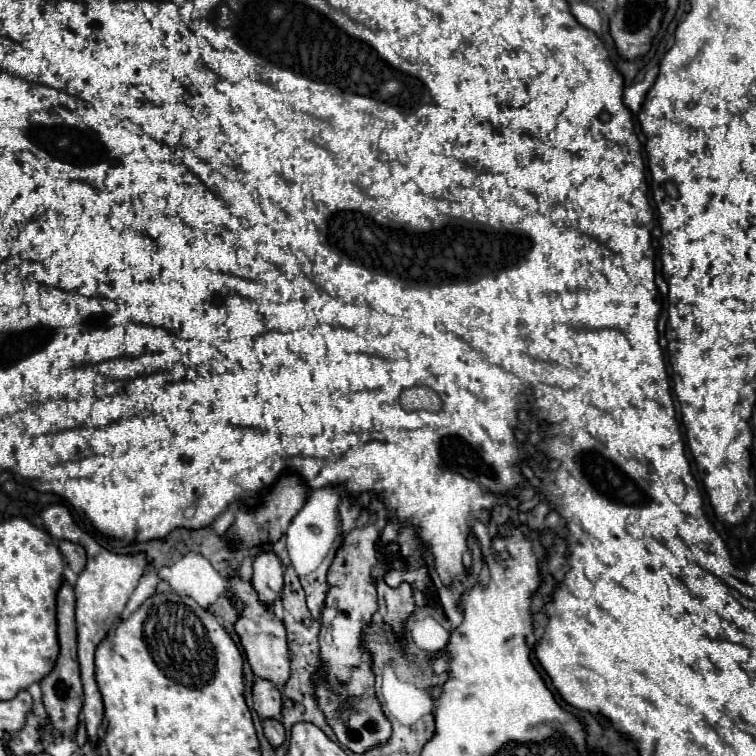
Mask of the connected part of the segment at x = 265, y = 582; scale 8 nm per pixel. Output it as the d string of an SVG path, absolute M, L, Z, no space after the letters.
M262 552L254 560L254 576L252 576L252 586L258 594L258 600L272 608L274 602L280 596L280 590L284 586L282 578L282 564L276 558L274 552Z

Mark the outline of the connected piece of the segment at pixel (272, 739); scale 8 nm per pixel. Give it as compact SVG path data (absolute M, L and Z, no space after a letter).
M264 720L264 736L268 738L272 748L280 748L284 744L284 740L286 740L282 722L278 722L278 720Z

